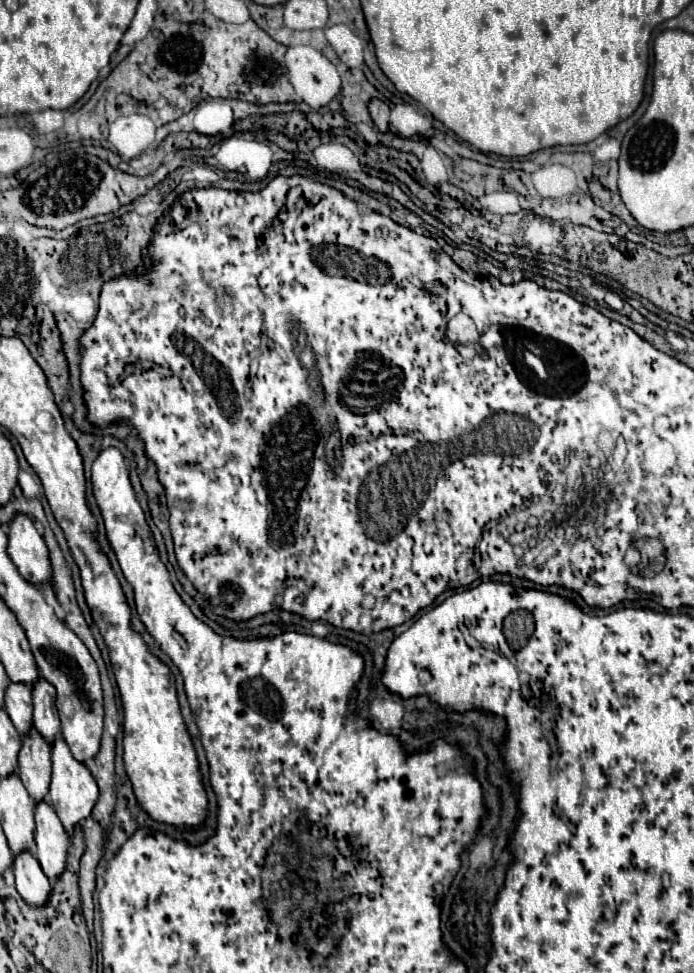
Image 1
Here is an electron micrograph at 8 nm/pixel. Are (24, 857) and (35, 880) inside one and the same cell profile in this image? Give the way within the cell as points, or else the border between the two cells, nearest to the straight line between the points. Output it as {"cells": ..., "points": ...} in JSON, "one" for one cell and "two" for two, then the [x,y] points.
{"cells":"one","points":[[29,869]]}

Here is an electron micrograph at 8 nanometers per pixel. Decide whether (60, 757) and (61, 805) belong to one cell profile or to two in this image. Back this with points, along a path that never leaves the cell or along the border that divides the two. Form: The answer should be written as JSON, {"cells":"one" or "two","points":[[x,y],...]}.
{"cells":"one","points":[[61,781]]}

